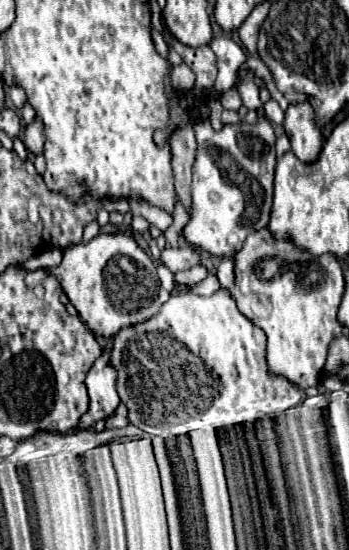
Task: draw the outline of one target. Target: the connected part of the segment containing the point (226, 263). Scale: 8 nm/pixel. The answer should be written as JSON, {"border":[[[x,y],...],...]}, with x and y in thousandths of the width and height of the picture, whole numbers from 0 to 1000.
{"border":[[[633,471],[628,485],[622,485],[622,507],[628,507],[633,522],[668,522],[668,515],[673,515],[668,489],[673,489],[668,471]]]}

